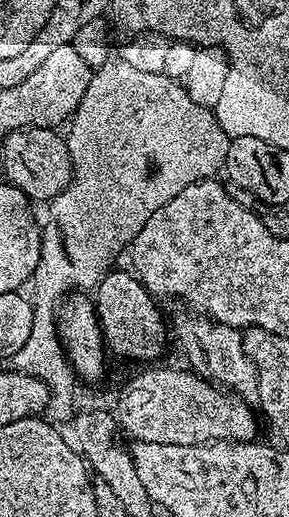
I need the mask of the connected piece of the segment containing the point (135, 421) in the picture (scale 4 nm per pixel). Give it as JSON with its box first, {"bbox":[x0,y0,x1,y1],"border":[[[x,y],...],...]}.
{"bbox":[115,368,258,446],"border":[[[145,368],[142,374],[137,374],[125,387],[121,390],[121,395],[117,398],[117,410],[115,409],[115,421],[122,431],[125,430],[130,434],[133,442],[146,442],[147,444],[175,444],[176,446],[199,446],[208,443],[210,440],[214,442],[252,442],[258,437],[257,422],[253,419],[253,414],[249,411],[248,406],[243,403],[240,397],[234,396],[232,393],[226,392],[224,389],[218,388],[216,385],[210,384],[204,378],[197,377],[196,374],[188,369],[182,370],[153,370],[157,368]]]}

